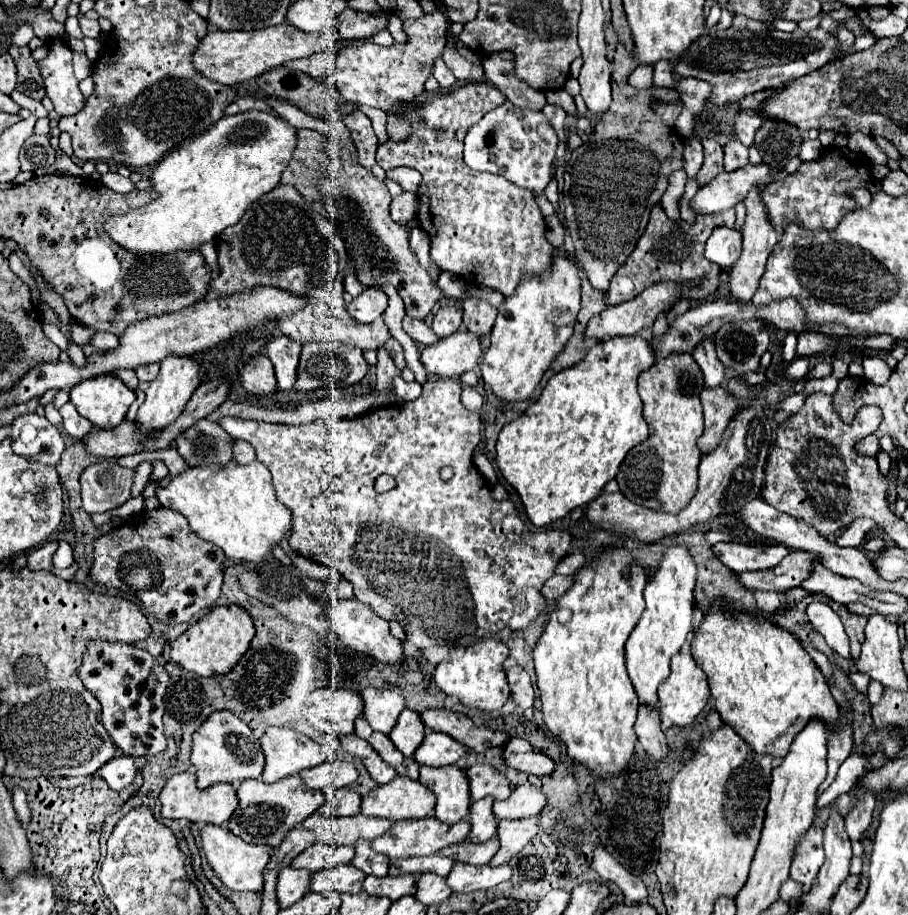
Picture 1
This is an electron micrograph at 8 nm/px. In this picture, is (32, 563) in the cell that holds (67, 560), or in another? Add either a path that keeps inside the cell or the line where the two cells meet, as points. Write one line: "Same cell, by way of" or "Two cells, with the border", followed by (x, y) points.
Two cells, with the border (54, 567), (51, 558), (53, 557), (53, 554), (55, 554), (55, 552), (57, 551), (58, 540)

